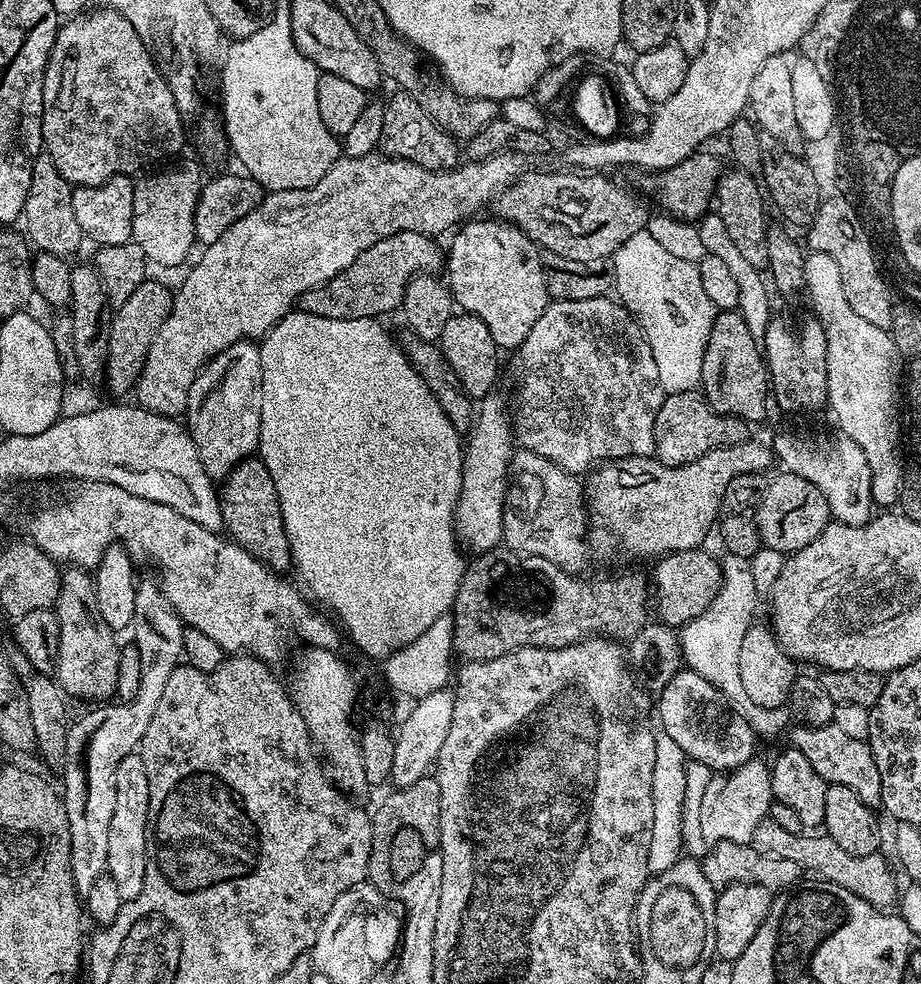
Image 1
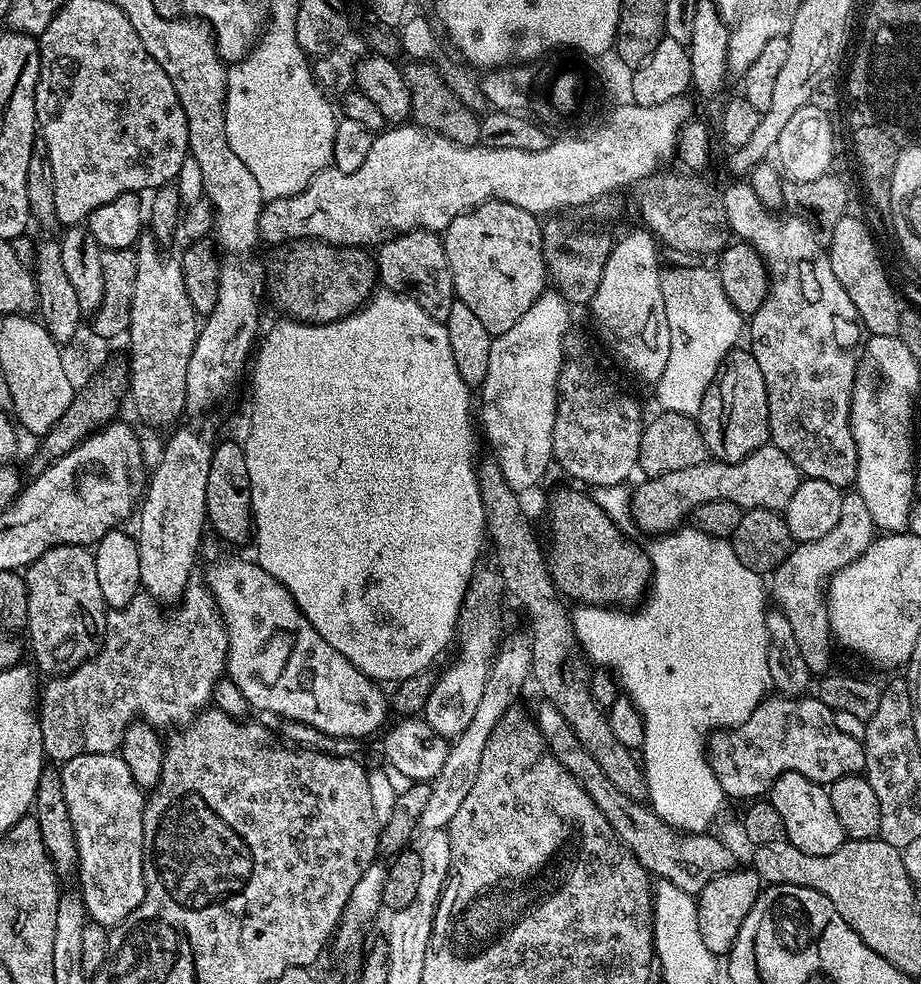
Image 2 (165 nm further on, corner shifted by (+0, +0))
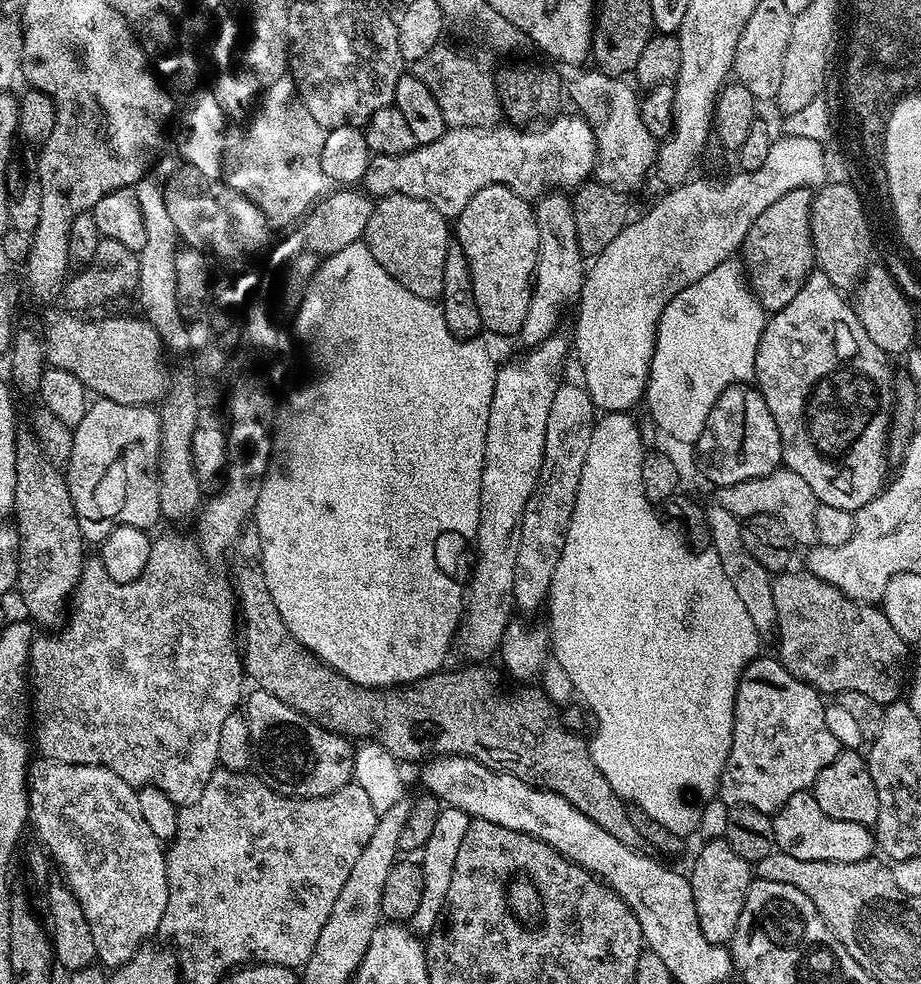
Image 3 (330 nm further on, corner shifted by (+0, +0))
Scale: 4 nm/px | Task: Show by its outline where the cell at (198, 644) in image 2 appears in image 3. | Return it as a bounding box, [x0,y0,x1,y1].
[30,490,256,806]

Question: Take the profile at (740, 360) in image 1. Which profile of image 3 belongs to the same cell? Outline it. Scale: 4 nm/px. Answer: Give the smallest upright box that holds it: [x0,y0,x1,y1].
[694,382,784,488]

